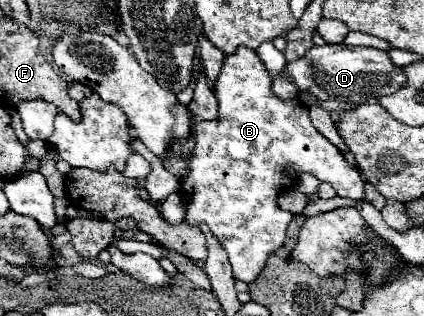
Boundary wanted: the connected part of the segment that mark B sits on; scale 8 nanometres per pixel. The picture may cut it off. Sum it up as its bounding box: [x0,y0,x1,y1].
[183,46,365,284]

